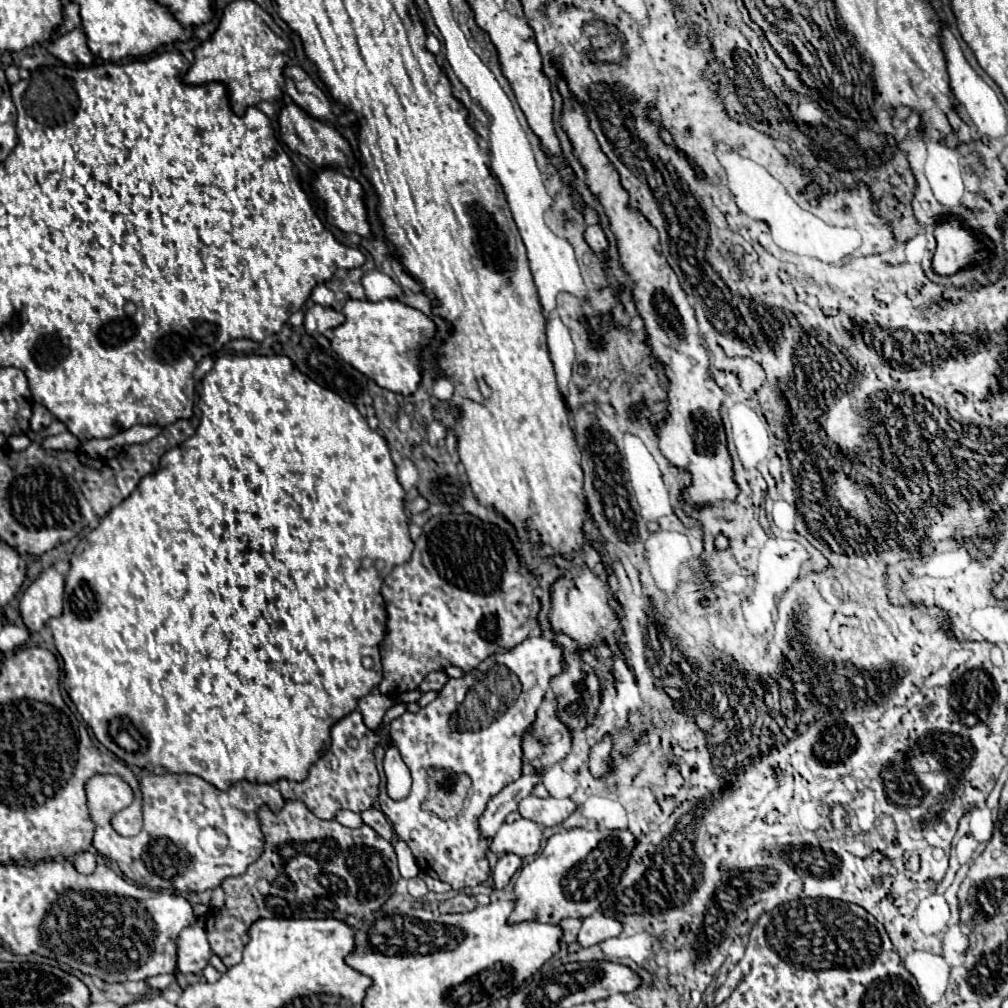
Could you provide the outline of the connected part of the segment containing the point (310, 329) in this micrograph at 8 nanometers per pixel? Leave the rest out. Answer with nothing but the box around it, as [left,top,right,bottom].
[305,304,345,336]

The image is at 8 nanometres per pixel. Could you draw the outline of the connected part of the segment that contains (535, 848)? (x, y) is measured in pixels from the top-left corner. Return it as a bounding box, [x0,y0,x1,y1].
[491,818,543,858]

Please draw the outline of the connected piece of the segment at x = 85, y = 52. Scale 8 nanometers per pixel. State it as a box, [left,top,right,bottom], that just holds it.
[49,28,95,66]

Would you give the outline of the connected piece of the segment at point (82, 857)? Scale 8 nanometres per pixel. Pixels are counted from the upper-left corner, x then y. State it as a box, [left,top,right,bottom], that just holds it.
[73,852,97,874]

